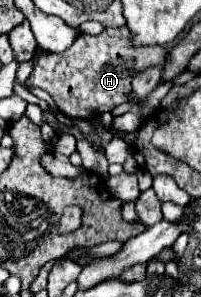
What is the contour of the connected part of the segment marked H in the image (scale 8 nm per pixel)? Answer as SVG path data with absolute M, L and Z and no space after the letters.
M126 27L104 29L100 35L80 33L64 53L38 53L33 57L34 67L26 86L42 87L48 91L66 117L88 119L92 115L112 111L116 105L128 103L134 75L150 67L162 69L166 59L168 51L164 47L132 47Z

